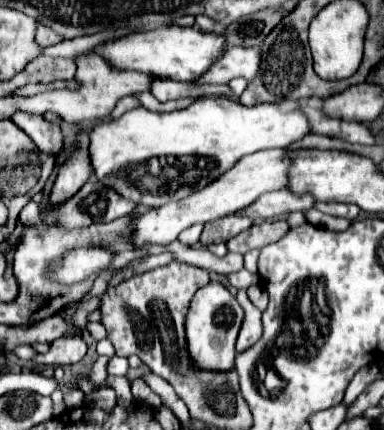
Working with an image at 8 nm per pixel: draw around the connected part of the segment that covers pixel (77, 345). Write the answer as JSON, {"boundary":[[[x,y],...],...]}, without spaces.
{"boundary":[[[71,334],[55,340],[45,354],[37,354],[31,362],[33,364],[47,364],[47,366],[65,366],[79,362],[87,352],[87,344],[81,334]]]}

